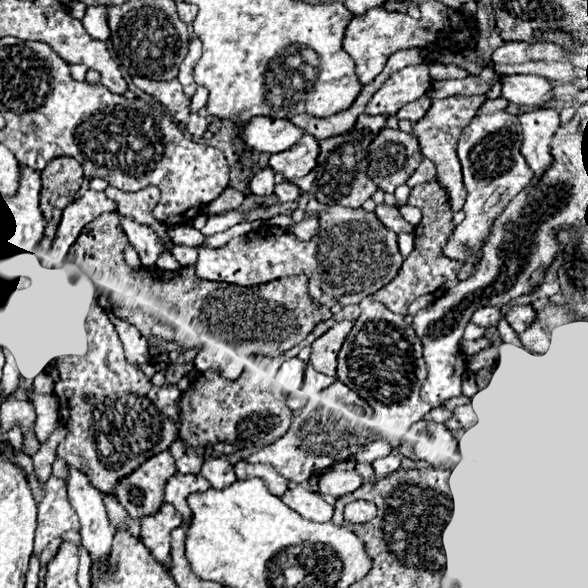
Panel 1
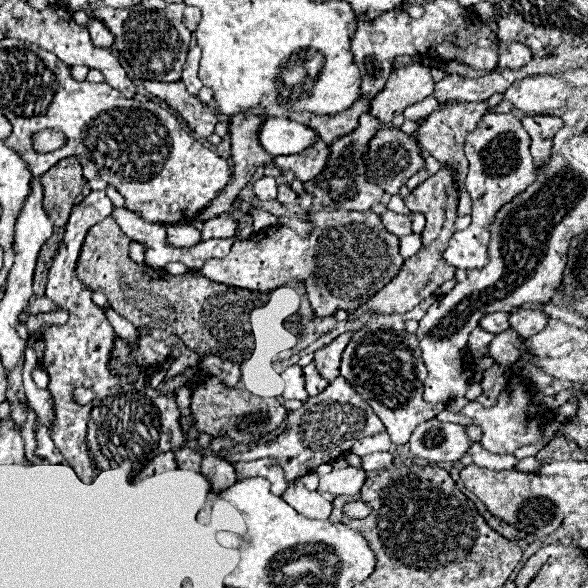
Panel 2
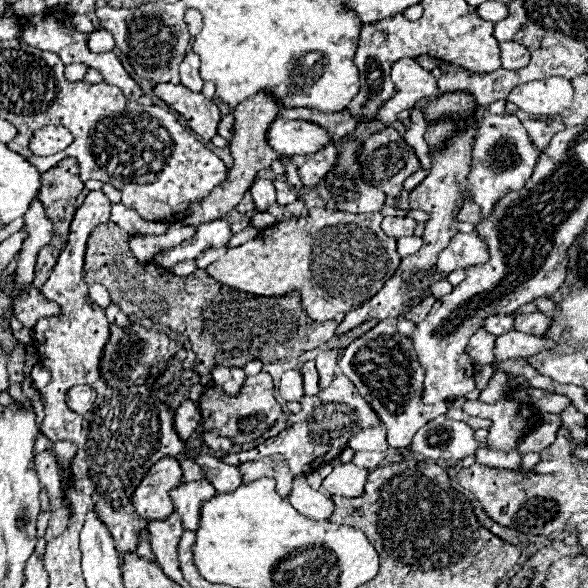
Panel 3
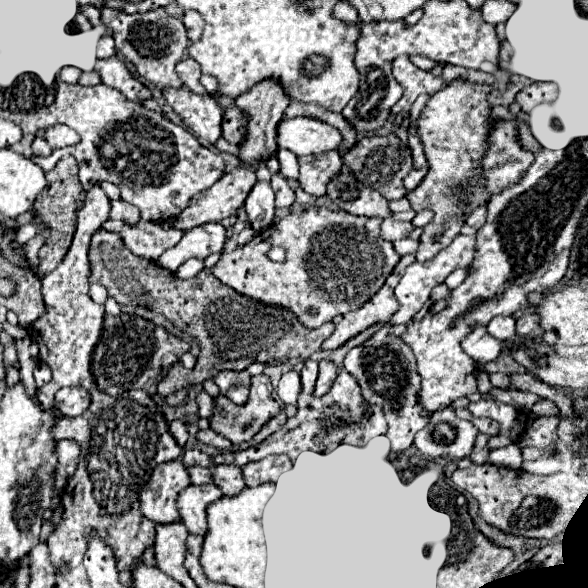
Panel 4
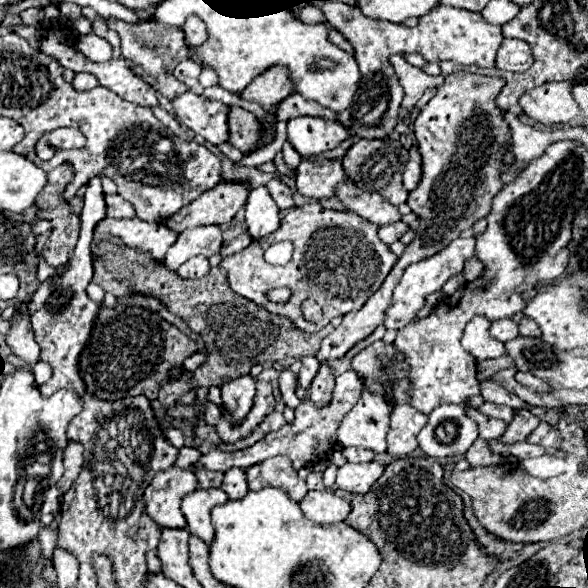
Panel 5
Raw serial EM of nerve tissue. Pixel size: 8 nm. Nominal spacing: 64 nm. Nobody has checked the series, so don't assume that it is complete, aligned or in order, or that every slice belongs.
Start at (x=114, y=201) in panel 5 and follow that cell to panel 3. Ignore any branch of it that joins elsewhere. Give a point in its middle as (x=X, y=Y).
(x=130, y=222)

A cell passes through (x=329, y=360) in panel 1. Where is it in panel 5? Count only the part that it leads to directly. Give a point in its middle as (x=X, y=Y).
(x=321, y=391)

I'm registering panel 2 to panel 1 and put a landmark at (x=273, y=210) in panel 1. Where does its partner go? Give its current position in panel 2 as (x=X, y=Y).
(x=276, y=212)

